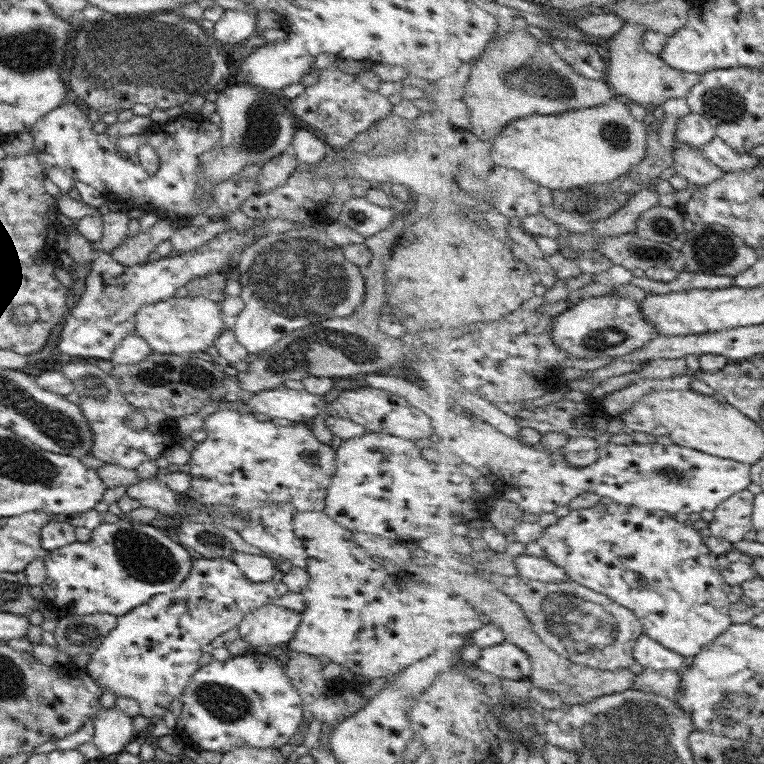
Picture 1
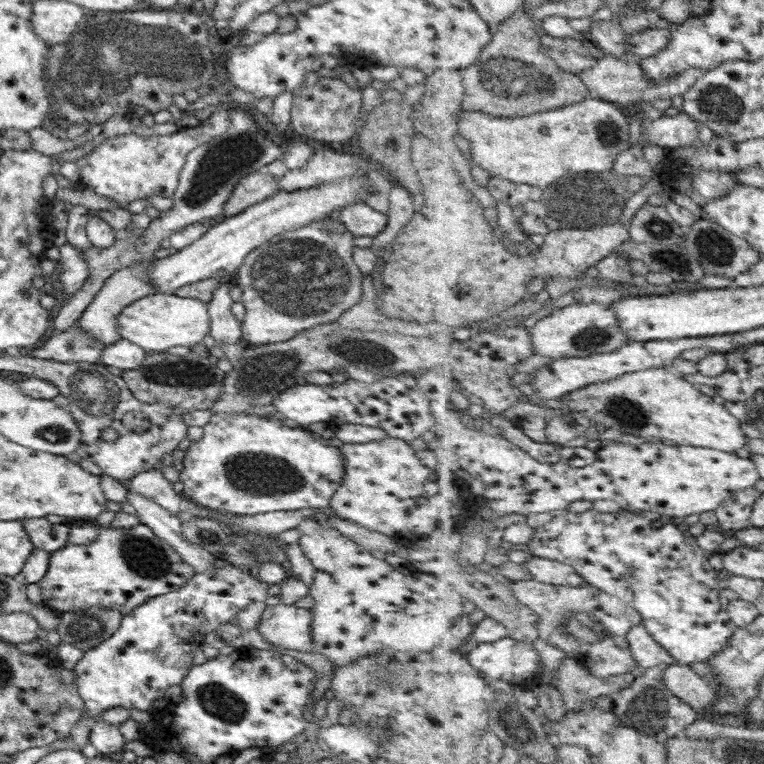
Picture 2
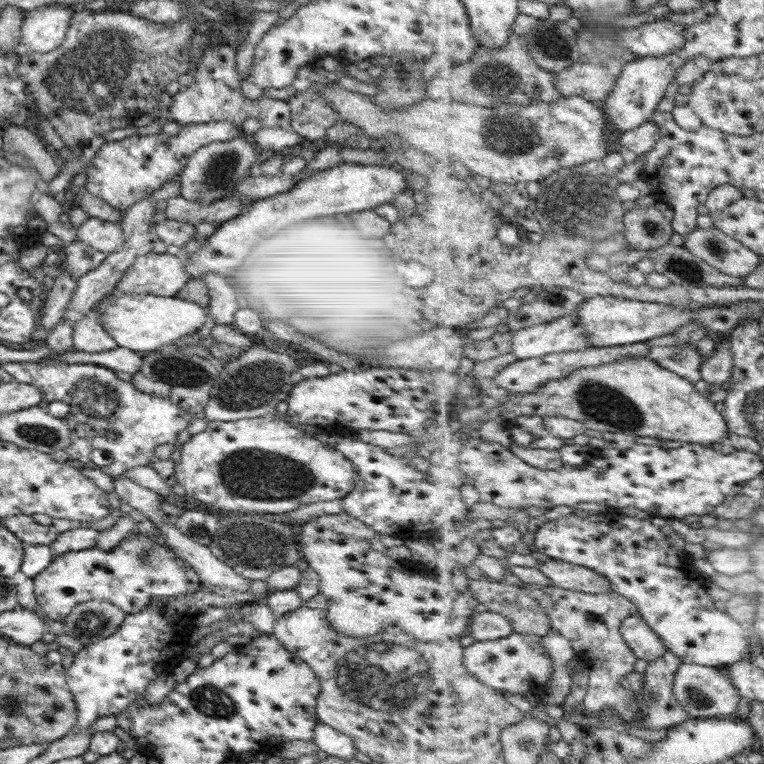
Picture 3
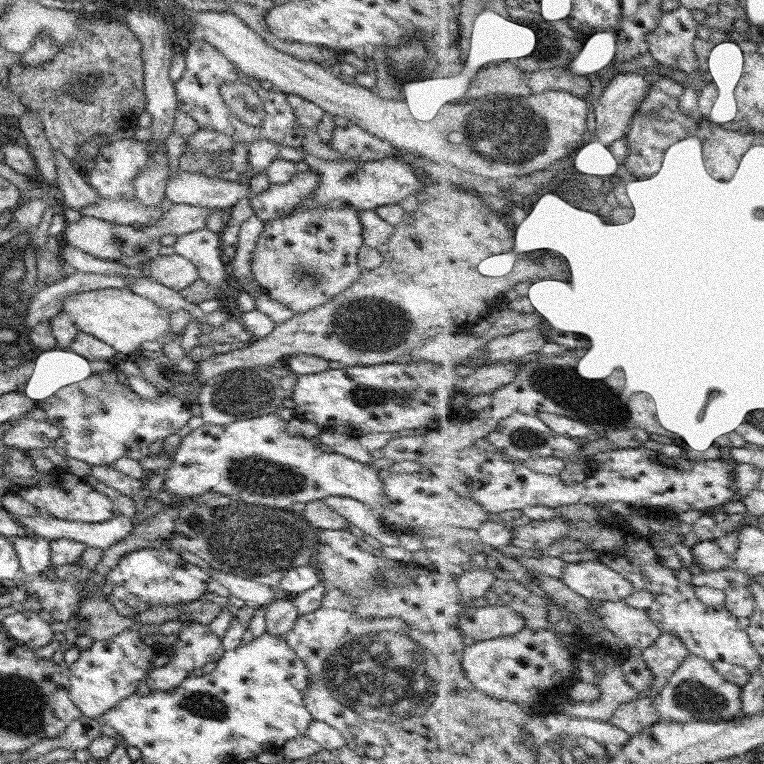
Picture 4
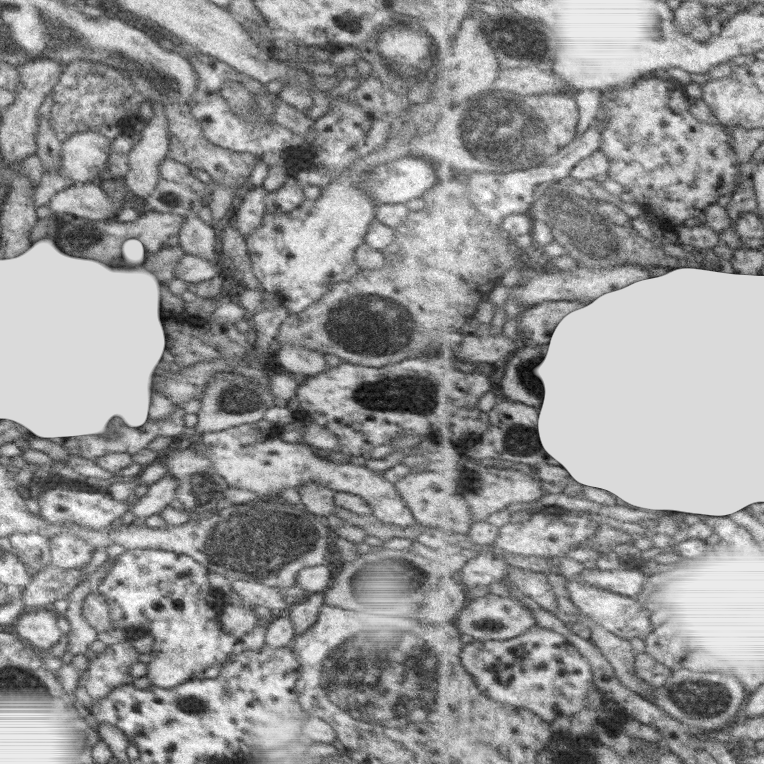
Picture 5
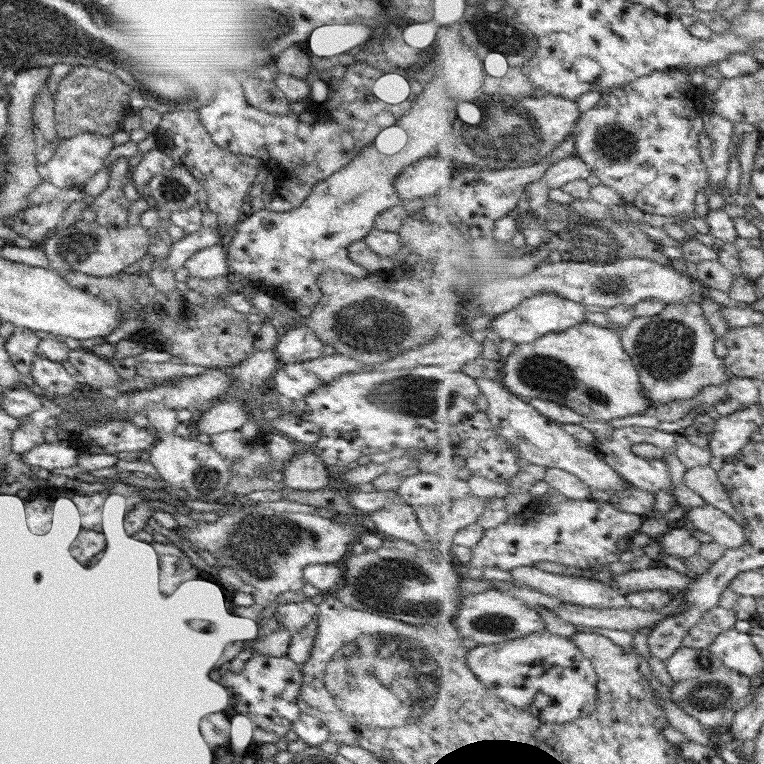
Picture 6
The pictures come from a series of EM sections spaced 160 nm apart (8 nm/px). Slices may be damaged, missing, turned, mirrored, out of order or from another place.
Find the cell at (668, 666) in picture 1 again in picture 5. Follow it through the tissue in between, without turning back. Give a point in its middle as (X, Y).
(624, 616)

